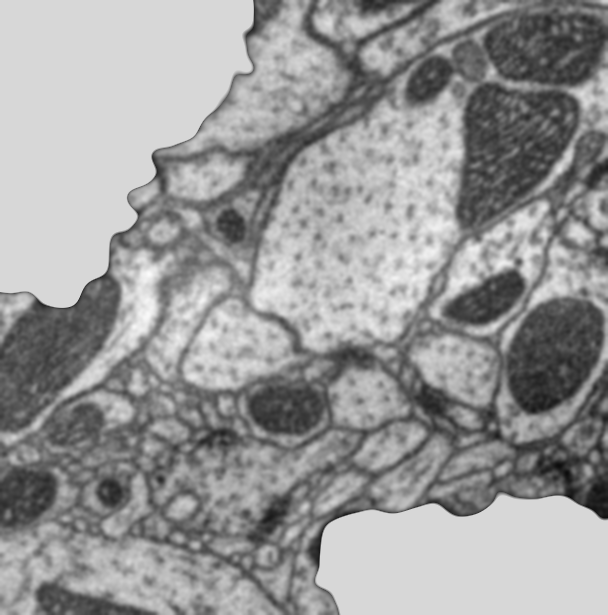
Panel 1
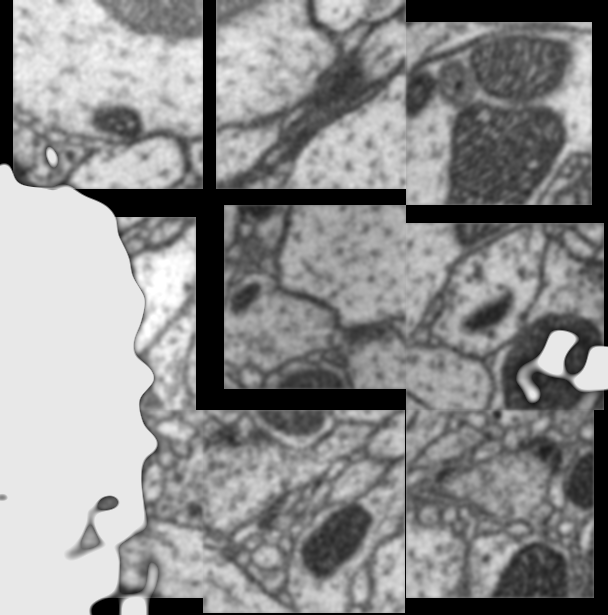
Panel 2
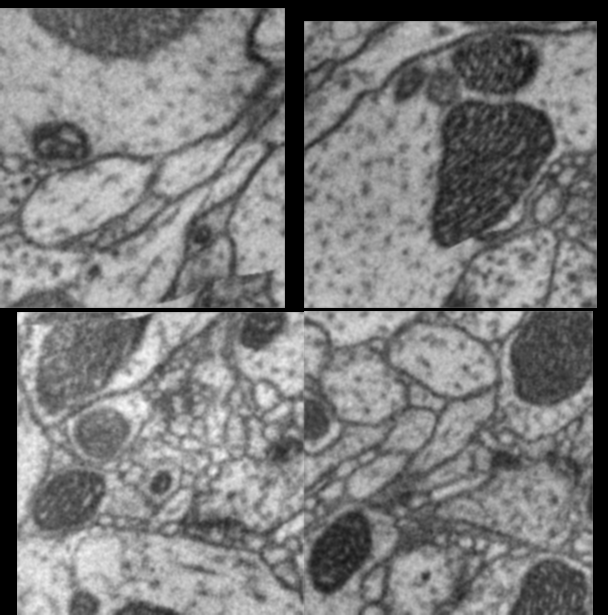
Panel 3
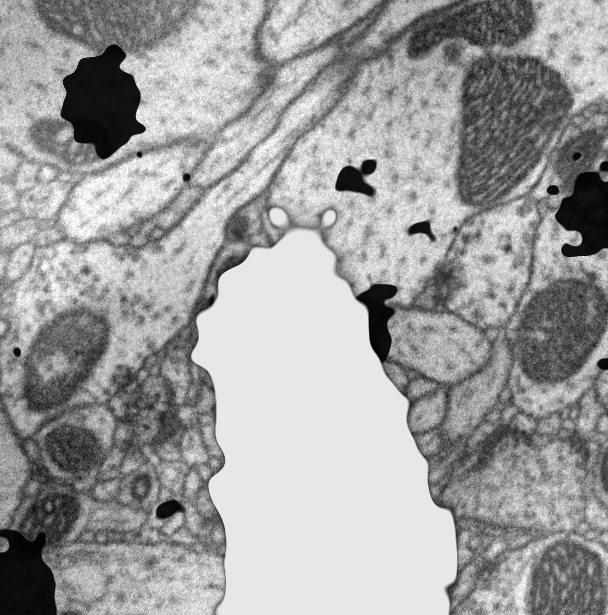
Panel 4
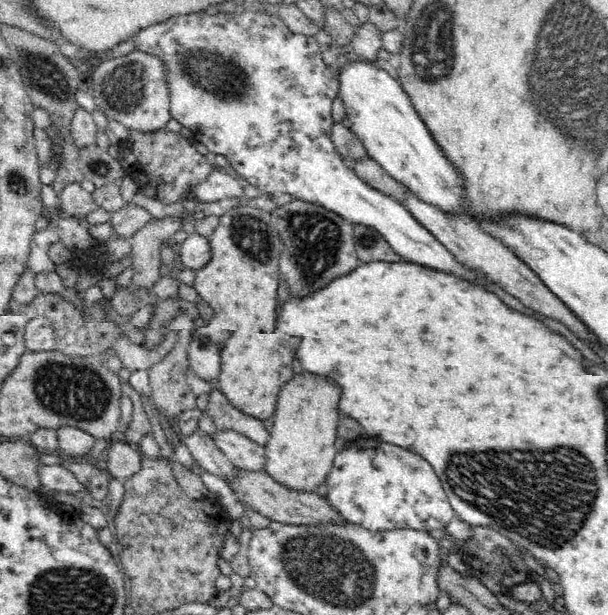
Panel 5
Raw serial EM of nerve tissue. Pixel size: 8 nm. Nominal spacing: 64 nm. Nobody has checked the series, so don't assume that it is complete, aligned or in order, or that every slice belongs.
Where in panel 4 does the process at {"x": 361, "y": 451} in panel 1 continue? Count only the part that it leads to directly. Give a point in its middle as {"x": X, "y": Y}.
{"x": 429, "y": 412}

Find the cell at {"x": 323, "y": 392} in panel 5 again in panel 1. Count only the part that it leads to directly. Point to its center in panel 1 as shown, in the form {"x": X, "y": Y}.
{"x": 466, "y": 371}

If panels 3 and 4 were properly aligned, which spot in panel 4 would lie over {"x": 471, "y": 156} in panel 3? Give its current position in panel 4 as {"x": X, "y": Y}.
{"x": 487, "y": 118}

